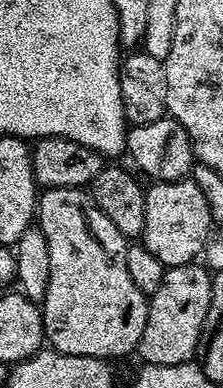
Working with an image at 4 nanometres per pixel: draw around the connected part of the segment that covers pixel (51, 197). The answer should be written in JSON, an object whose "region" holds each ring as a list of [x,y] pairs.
{"region":[[[48,187],[37,199],[37,226],[41,233],[45,233],[45,241],[49,241],[49,289],[45,289],[45,297],[42,301],[43,309],[43,333],[46,342],[52,348],[66,355],[80,355],[81,357],[97,357],[108,361],[116,361],[122,355],[127,355],[136,350],[145,333],[145,321],[147,320],[148,296],[143,294],[137,285],[133,285],[133,277],[129,277],[129,265],[125,265],[125,253],[129,243],[125,236],[101,213],[101,209],[95,204],[95,200],[81,187]]]}

